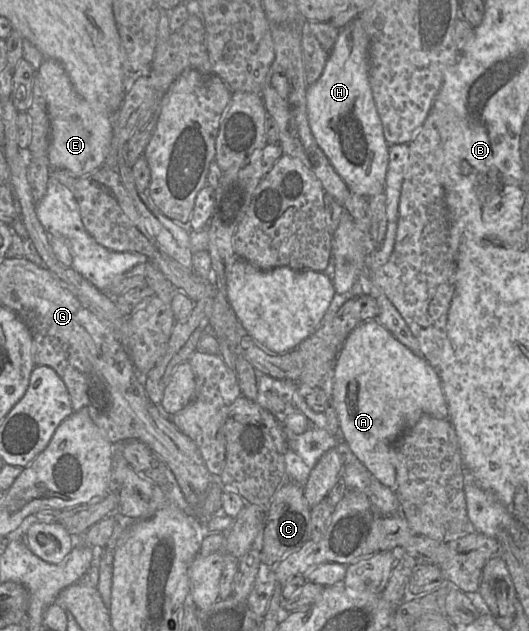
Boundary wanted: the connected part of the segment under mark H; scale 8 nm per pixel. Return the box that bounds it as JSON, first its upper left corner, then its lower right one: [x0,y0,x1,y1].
[306,18,389,198]

